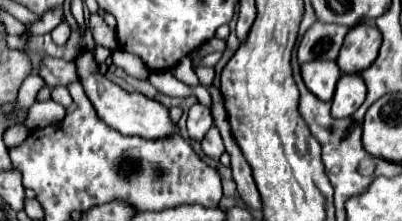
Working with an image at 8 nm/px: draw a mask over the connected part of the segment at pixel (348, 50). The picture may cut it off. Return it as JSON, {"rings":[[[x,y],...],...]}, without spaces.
{"rings":[[[359,23],[353,29],[349,29],[339,51],[337,63],[343,73],[361,73],[375,61],[379,47],[381,47],[379,29],[369,23]]]}

